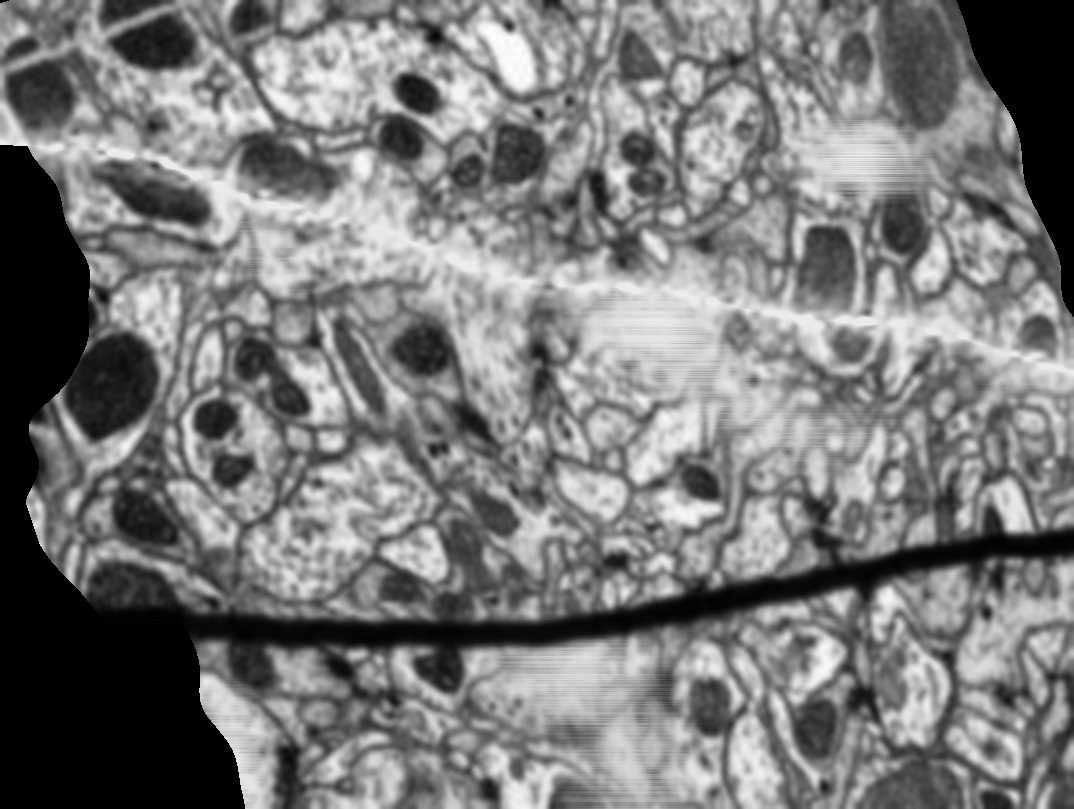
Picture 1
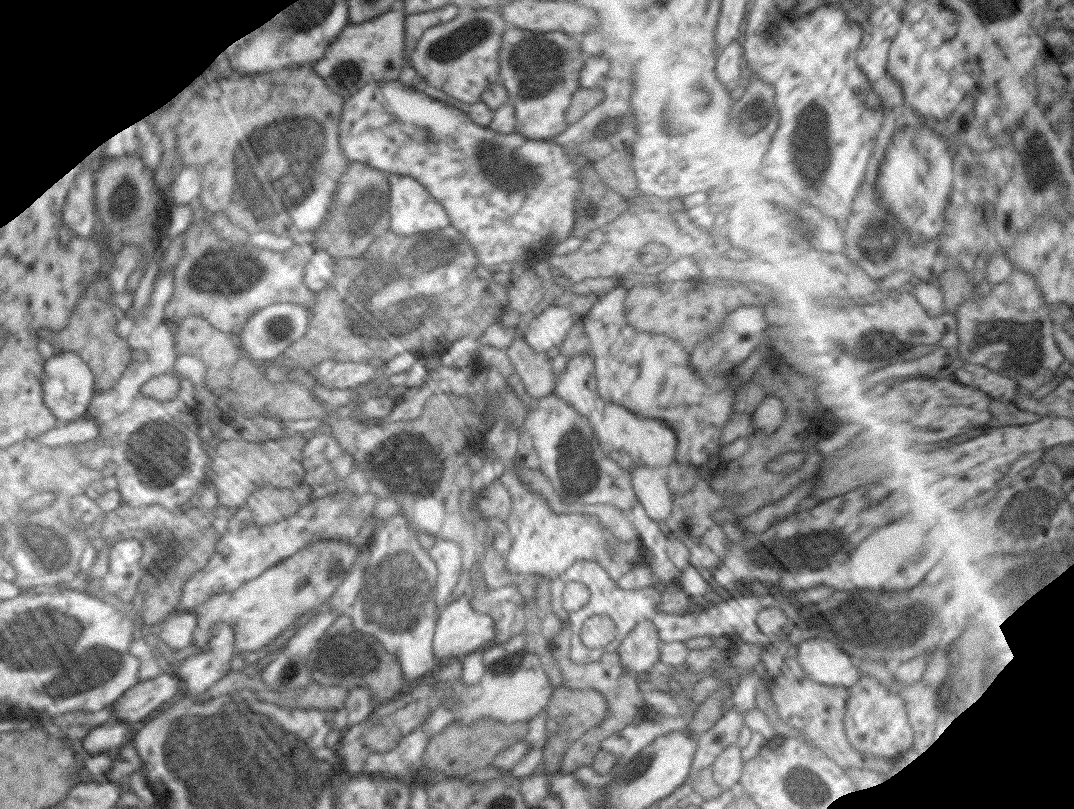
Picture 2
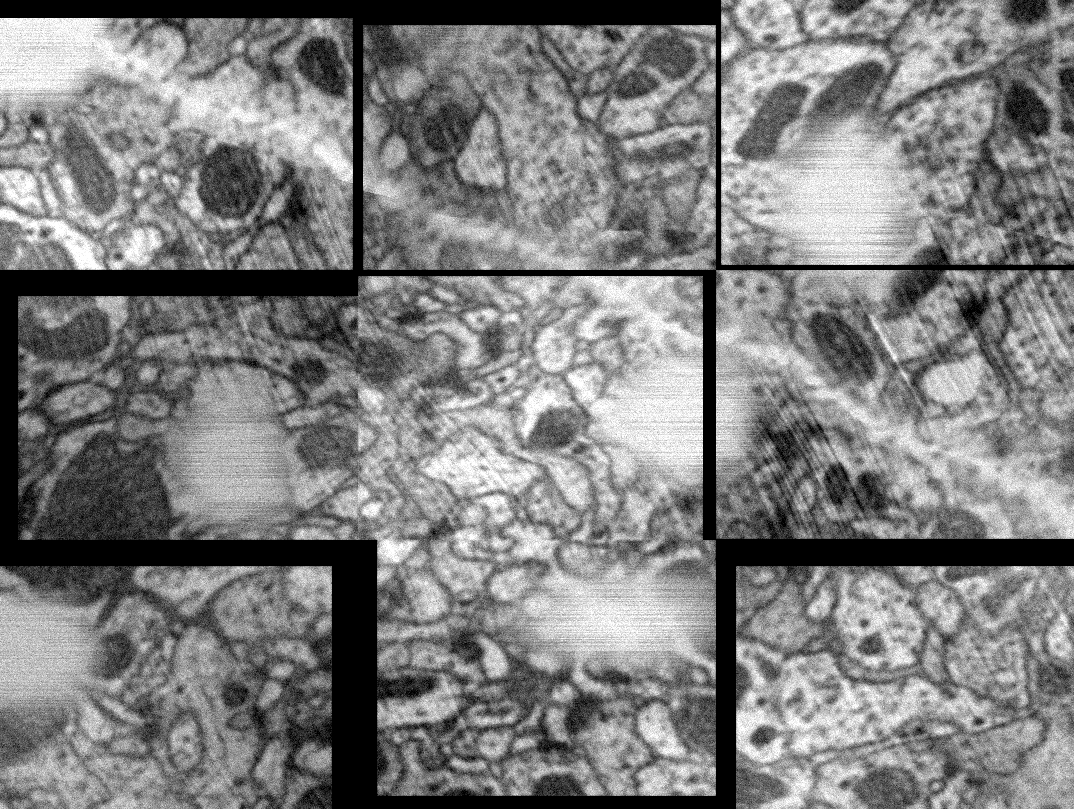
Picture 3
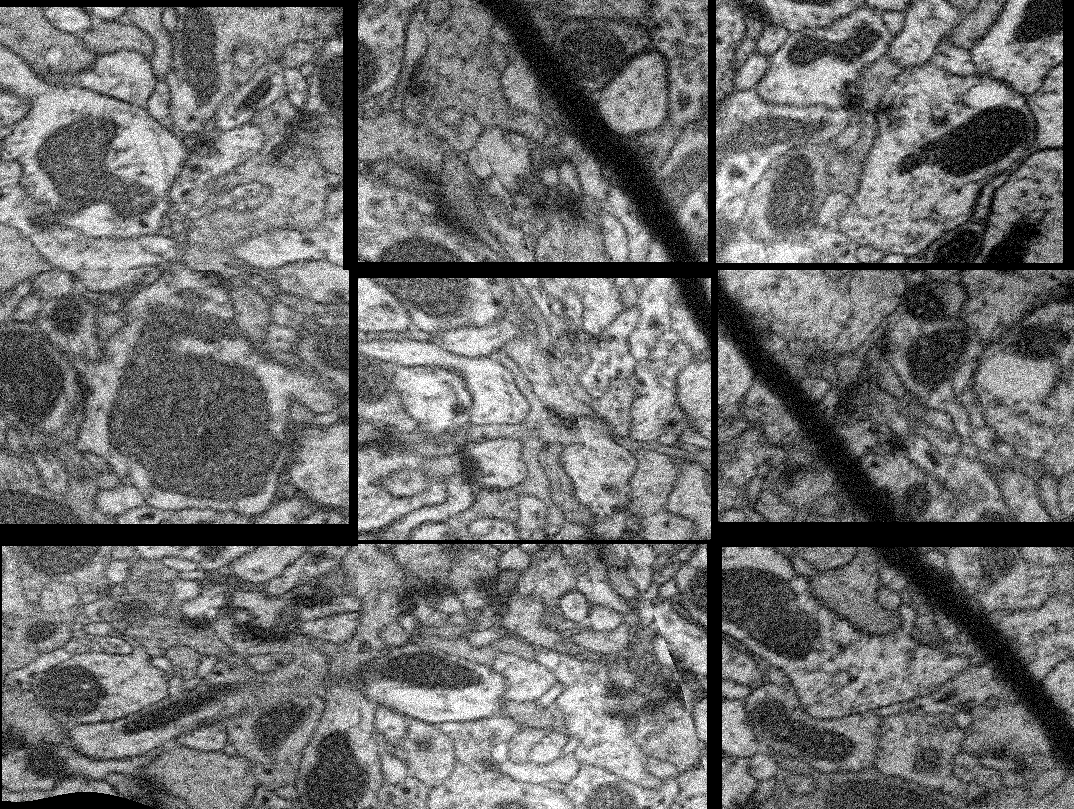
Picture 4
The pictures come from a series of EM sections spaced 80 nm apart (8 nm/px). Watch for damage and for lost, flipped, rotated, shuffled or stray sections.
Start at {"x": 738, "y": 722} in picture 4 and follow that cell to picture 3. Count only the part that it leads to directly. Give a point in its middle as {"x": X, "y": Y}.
{"x": 654, "y": 725}

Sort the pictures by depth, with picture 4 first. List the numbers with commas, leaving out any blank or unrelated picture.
4, 1, 3, 2

